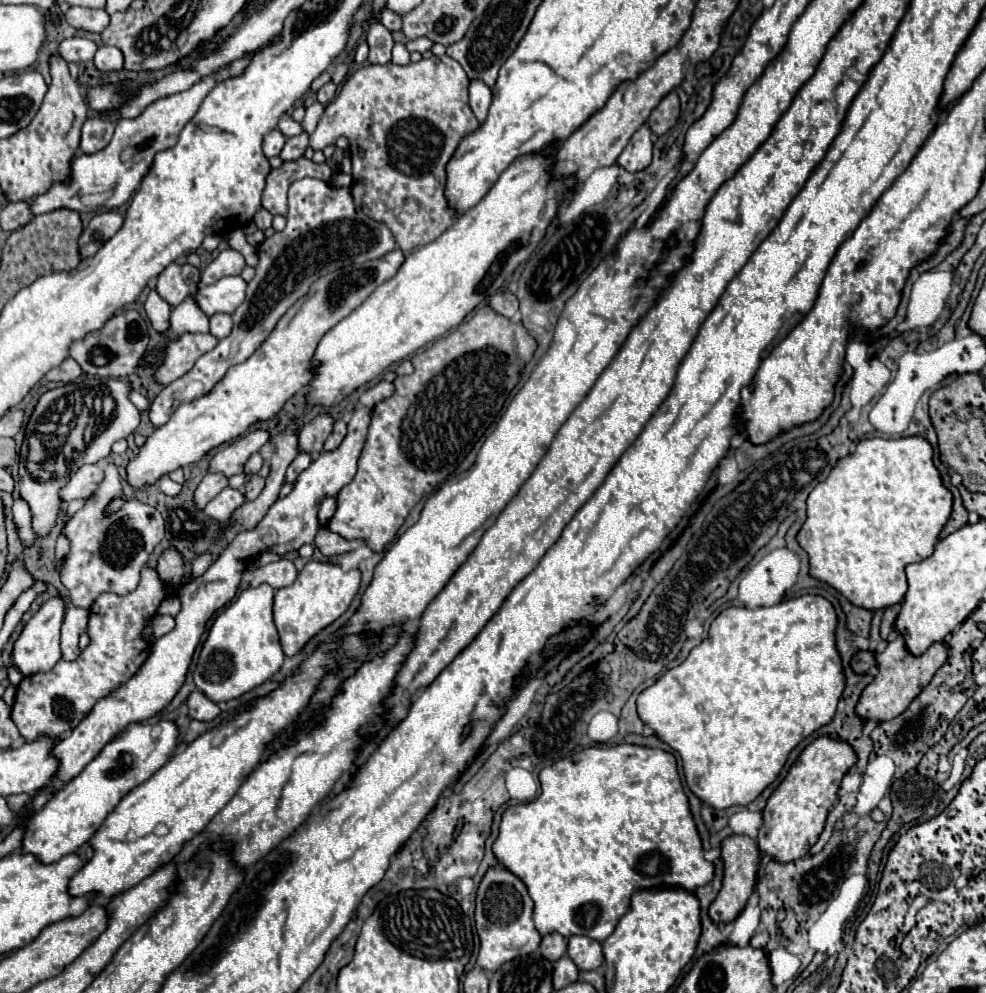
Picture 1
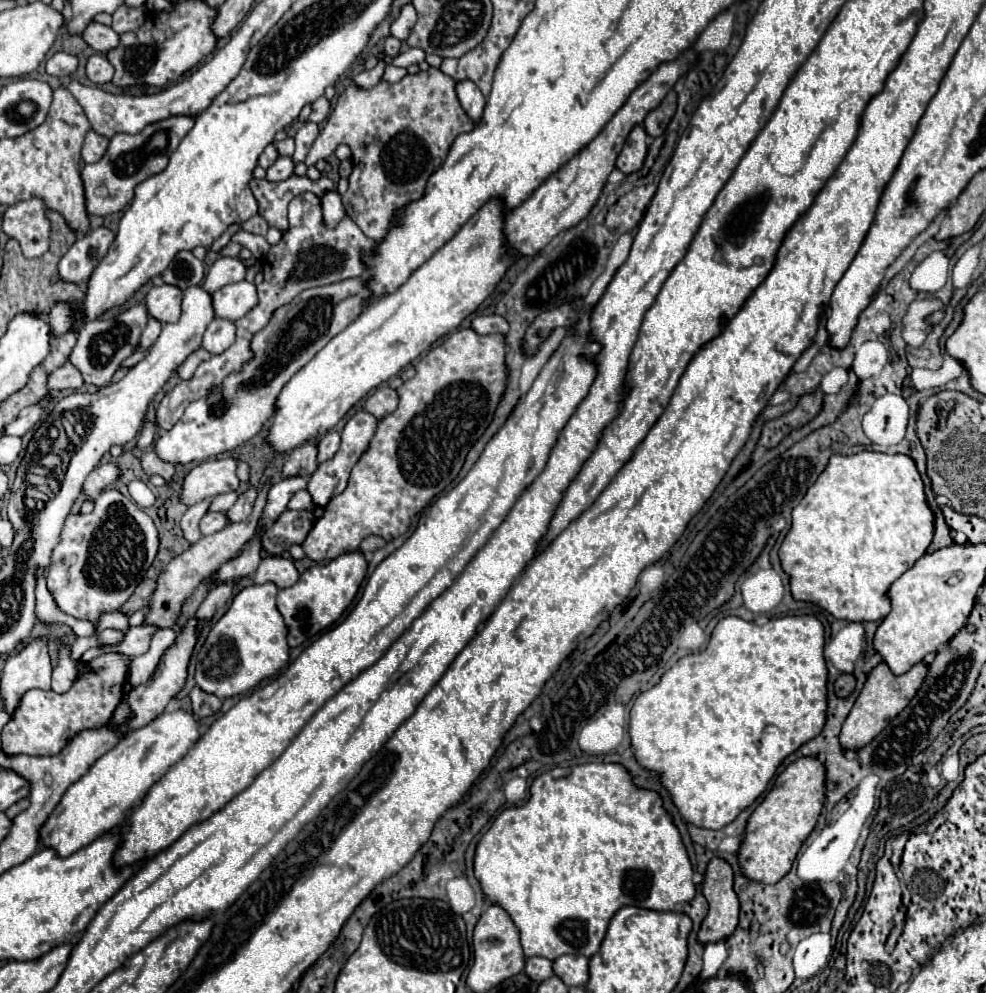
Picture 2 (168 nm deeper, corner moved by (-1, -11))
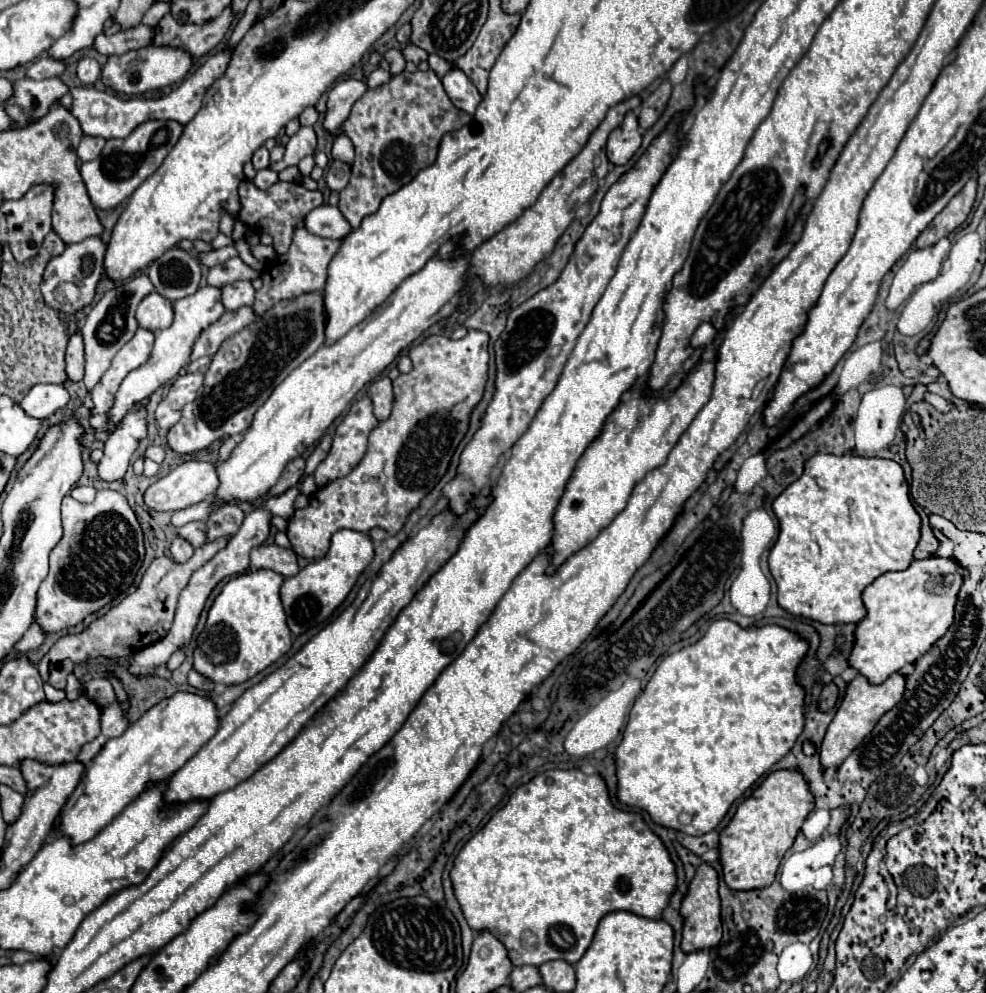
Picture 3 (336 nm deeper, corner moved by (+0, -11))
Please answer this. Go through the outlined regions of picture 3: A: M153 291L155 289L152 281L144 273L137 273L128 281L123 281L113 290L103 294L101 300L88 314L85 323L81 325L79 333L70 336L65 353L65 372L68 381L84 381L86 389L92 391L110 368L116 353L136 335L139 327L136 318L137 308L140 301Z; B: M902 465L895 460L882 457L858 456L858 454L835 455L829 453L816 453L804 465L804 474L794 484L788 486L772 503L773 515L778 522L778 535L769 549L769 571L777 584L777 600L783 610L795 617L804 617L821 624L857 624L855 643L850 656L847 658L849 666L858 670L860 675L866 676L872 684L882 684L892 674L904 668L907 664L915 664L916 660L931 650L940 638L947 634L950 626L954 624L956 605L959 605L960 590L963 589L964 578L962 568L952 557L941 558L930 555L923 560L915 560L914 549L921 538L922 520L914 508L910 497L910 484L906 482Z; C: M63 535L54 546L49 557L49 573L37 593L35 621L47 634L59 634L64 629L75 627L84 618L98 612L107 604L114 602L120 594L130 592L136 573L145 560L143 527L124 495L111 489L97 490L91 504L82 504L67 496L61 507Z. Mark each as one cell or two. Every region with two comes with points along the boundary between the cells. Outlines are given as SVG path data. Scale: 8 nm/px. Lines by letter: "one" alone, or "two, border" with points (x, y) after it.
A: two, border (79, 332), (83, 344), (83, 380)
B: two, border (914, 560), (900, 571), (887, 571), (879, 575), (861, 593), (866, 612), (856, 623)
C: one

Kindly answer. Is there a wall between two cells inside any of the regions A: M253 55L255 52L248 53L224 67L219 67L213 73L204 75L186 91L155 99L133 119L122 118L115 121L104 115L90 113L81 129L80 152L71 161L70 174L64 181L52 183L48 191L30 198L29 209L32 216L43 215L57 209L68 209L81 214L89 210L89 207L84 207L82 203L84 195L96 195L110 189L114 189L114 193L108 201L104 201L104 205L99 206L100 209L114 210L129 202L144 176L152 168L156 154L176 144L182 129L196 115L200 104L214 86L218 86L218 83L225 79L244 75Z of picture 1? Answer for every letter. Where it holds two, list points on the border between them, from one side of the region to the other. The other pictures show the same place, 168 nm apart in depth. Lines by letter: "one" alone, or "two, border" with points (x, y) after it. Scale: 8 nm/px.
A: two, border (116, 121), (110, 140), (100, 150), (91, 153), (79, 152)

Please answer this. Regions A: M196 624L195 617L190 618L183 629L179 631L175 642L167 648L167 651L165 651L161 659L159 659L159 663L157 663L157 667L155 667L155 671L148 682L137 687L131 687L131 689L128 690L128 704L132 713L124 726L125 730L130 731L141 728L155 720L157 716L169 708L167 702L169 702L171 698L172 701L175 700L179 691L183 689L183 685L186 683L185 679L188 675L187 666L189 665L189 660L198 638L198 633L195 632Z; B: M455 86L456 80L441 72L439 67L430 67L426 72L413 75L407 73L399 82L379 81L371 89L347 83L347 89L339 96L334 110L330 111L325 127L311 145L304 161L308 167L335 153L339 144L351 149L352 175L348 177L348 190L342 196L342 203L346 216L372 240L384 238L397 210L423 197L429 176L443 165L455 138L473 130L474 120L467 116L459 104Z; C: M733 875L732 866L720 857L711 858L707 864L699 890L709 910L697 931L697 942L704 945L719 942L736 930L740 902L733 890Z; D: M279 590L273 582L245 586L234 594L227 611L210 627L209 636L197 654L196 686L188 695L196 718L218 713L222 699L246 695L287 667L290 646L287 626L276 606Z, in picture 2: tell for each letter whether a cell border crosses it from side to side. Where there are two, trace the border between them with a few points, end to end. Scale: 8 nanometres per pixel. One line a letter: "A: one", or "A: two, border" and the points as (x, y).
A: one
B: one
C: one
D: two, border (196, 686), (198, 685), (209, 693), (214, 693), (221, 699)

